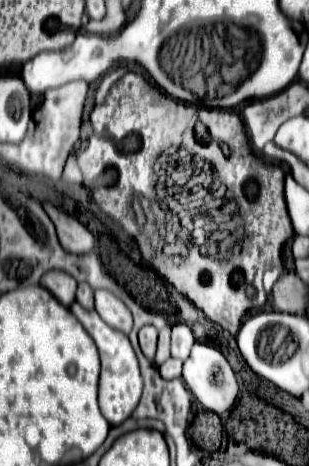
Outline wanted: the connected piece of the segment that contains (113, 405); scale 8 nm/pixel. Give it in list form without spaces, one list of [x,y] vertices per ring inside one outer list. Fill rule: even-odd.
[[[72,303],[70,311],[82,323],[82,327],[90,333],[90,337],[94,339],[94,343],[100,351],[102,373],[100,373],[98,403],[100,403],[102,415],[108,419],[108,423],[112,427],[120,425],[122,421],[126,421],[132,415],[132,411],[136,409],[140,395],[142,395],[142,375],[140,375],[140,367],[138,367],[138,357],[136,357],[130,341],[128,341],[128,337],[122,331],[116,331],[110,325],[106,325],[96,311],[86,311],[78,303]]]

